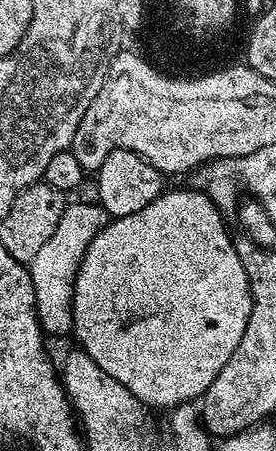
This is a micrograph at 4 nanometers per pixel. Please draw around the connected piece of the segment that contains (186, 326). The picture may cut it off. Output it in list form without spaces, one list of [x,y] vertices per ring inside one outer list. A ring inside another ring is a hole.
[[[164,191],[163,195],[149,202],[149,206],[137,210],[137,214],[112,219],[93,238],[79,272],[75,275],[75,296],[71,299],[71,313],[75,316],[73,336],[79,339],[78,347],[86,350],[93,362],[97,362],[97,366],[105,370],[105,374],[109,374],[109,378],[121,382],[121,386],[129,389],[139,399],[140,405],[148,409],[151,407],[174,410],[181,404],[198,401],[203,393],[209,390],[213,378],[221,374],[221,366],[229,362],[233,350],[237,350],[237,342],[241,342],[241,334],[245,334],[245,326],[251,313],[251,284],[247,280],[243,258],[235,249],[235,240],[223,225],[224,213],[211,201],[206,191],[190,191]]]

